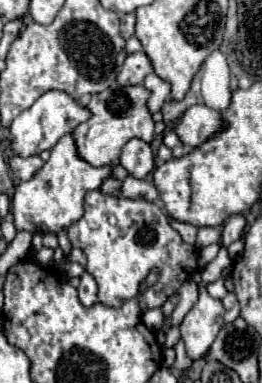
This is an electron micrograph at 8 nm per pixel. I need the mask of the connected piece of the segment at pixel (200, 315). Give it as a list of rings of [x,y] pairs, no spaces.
[[[196,271],[192,279],[198,285],[199,298],[194,308],[186,314],[182,320],[180,336],[184,340],[186,352],[192,360],[198,360],[202,354],[208,352],[210,344],[218,336],[222,324],[224,324],[224,306],[220,300],[210,298],[206,287],[200,282],[201,274]]]

